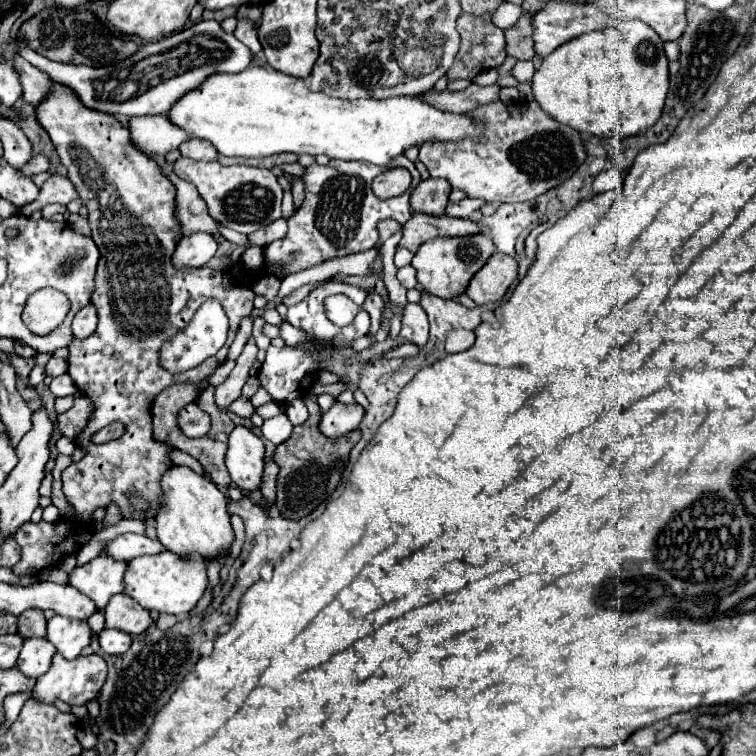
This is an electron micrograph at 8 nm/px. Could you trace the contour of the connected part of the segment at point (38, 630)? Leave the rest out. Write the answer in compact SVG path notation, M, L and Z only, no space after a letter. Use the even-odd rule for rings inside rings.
M38 608L24 610L18 616L18 634L22 638L44 638L46 636L46 618L44 612Z

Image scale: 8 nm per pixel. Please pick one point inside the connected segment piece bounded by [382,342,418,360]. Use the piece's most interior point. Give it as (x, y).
(405, 350)

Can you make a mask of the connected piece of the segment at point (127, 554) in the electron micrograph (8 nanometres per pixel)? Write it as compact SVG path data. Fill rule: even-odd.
M122 534L106 544L104 554L116 558L116 560L132 560L136 556L144 554L160 554L166 548L160 544L160 540L150 540L146 534Z

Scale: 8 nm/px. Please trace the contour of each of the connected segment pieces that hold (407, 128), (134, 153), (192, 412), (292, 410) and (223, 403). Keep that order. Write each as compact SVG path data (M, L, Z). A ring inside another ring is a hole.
M248 66L244 72L226 74L220 72L216 76L208 76L200 88L184 94L172 108L168 110L168 120L178 128L184 128L188 134L196 138L204 138L214 144L214 148L224 156L250 156L262 158L282 152L294 154L326 154L328 158L340 160L364 160L378 166L386 166L394 156L404 154L410 146L422 146L426 140L462 140L468 134L476 136L484 132L484 126L476 124L466 114L450 114L442 112L420 98L400 96L388 100L340 100L330 98L324 92L312 92L304 80L286 76L268 66Z
M52 84L48 96L36 106L36 118L40 126L48 132L50 140L54 142L54 148L60 156L60 162L68 168L68 178L78 190L78 196L82 198L84 206L88 208L88 220L92 228L92 240L96 242L100 250L100 262L98 262L98 272L96 272L96 290L92 296L94 306L98 308L98 328L92 336L86 340L74 338L68 354L68 374L76 382L78 390L88 396L94 402L94 414L86 426L86 430L76 438L82 440L80 446L84 446L88 452L80 462L70 464L62 472L62 482L64 482L64 494L68 502L76 508L76 516L82 522L92 522L92 512L100 506L108 506L110 502L116 502L122 510L122 514L128 518L132 516L128 498L132 492L144 496L152 506L148 512L140 514L140 520L146 516L156 514L156 506L160 504L162 488L160 488L160 476L172 466L168 452L170 448L166 444L160 444L152 438L152 416L150 416L150 406L154 398L172 384L180 382L192 382L198 384L202 382L208 374L212 374L228 354L230 344L236 338L236 332L240 328L242 318L250 316L254 310L254 292L250 288L224 288L222 286L222 274L212 268L190 268L190 270L174 270L172 266L172 254L178 244L176 236L180 232L180 226L174 218L174 196L176 188L174 184L160 172L158 164L140 152L130 138L130 132L126 126L120 124L112 114L104 114L98 110L86 108L80 98L70 90L64 88L64 84ZM208 298L218 298L222 302L228 320L230 320L230 330L228 330L228 340L220 348L216 356L210 360L205 360L198 366L182 374L170 374L158 364L158 348L166 338L172 338L178 334L184 324L196 314L196 310L204 304ZM112 422L122 422L126 426L126 432L122 438L112 440L108 444L92 444L90 438L98 432L98 428L104 428L106 424Z
M188 404L184 406L184 410L178 412L178 424L184 436L200 438L206 436L206 432L210 430L210 416L202 412L196 404Z
M294 400L286 406L286 416L288 420L292 422L292 426L298 426L298 424L304 424L306 418L308 418L308 410L306 410L306 404L302 400Z
M251 336L245 344L240 358L236 360L234 370L228 374L228 378L216 386L214 390L214 400L218 404L218 408L228 408L236 398L240 398L240 390L244 386L244 382L248 380L249 370L256 361L258 349L255 341Z

